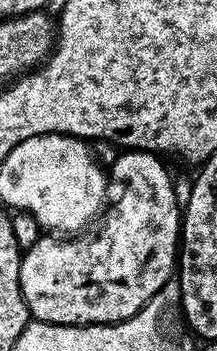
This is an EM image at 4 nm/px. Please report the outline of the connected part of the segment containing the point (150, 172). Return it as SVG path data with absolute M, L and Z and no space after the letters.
M124 151L117 156L116 160L111 162L110 177L113 182L121 181L124 186L120 189L120 194L116 197L116 202L107 206L103 214L104 226L97 233L92 233L89 237L86 235L72 235L67 239L61 239L56 235L40 235L32 246L23 250L20 258L20 286L22 295L28 304L29 314L35 320L45 321L48 324L60 325L115 325L118 321L124 321L134 316L137 311L147 305L150 298L158 290L174 277L174 270L178 265L178 246L180 244L180 227L182 224L182 205L178 200L176 202L176 189L172 186L172 177L168 174L168 169L163 165L161 158L154 153L141 153L139 151Z

